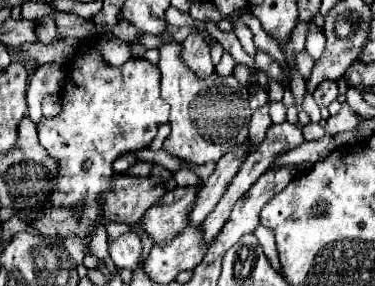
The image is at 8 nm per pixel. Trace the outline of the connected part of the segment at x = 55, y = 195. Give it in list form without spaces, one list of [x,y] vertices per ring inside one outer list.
[[[82,40],[66,68],[60,92],[72,106],[62,106],[56,118],[38,122],[40,144],[58,162],[56,188],[44,200],[40,216],[30,224],[44,236],[74,234],[90,244],[98,222],[106,226],[112,220],[132,226],[168,192],[162,180],[116,174],[112,164],[122,154],[146,148],[154,140],[158,126],[168,122],[170,106],[160,96],[158,66],[146,58],[130,58],[126,68],[114,68],[104,60],[94,40]]]

